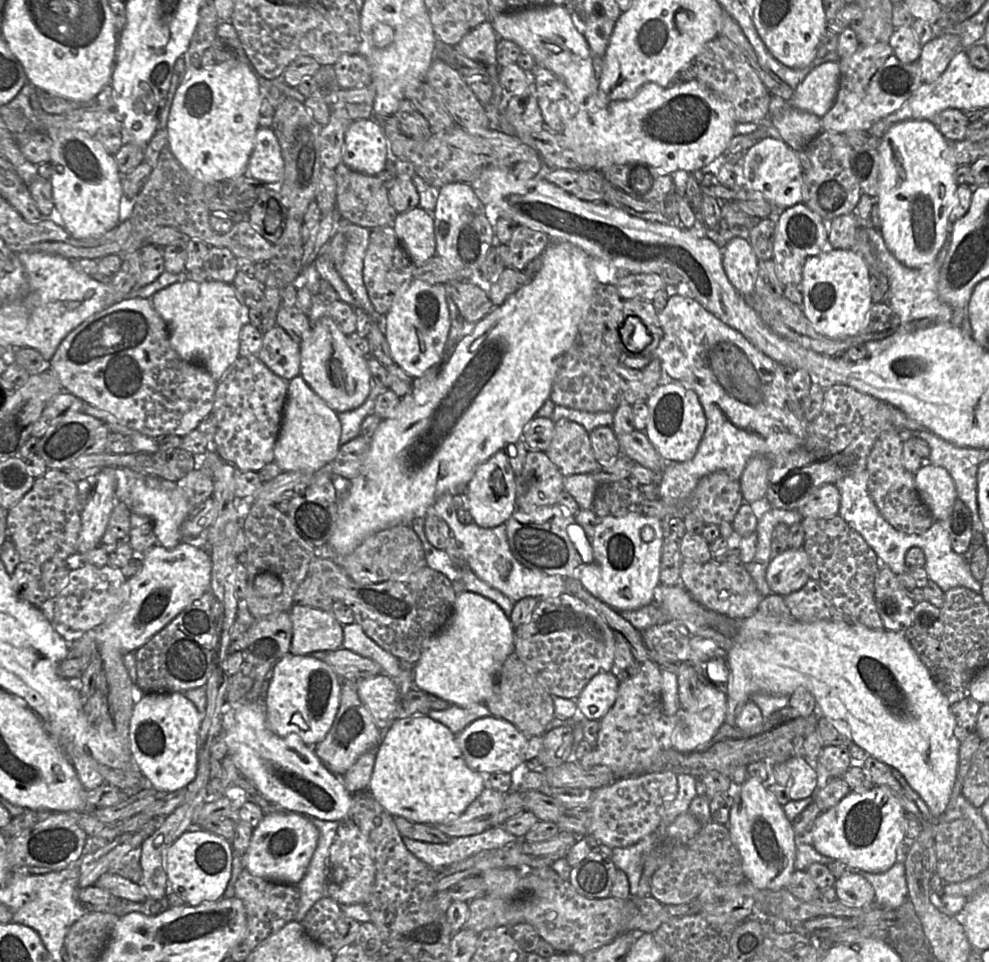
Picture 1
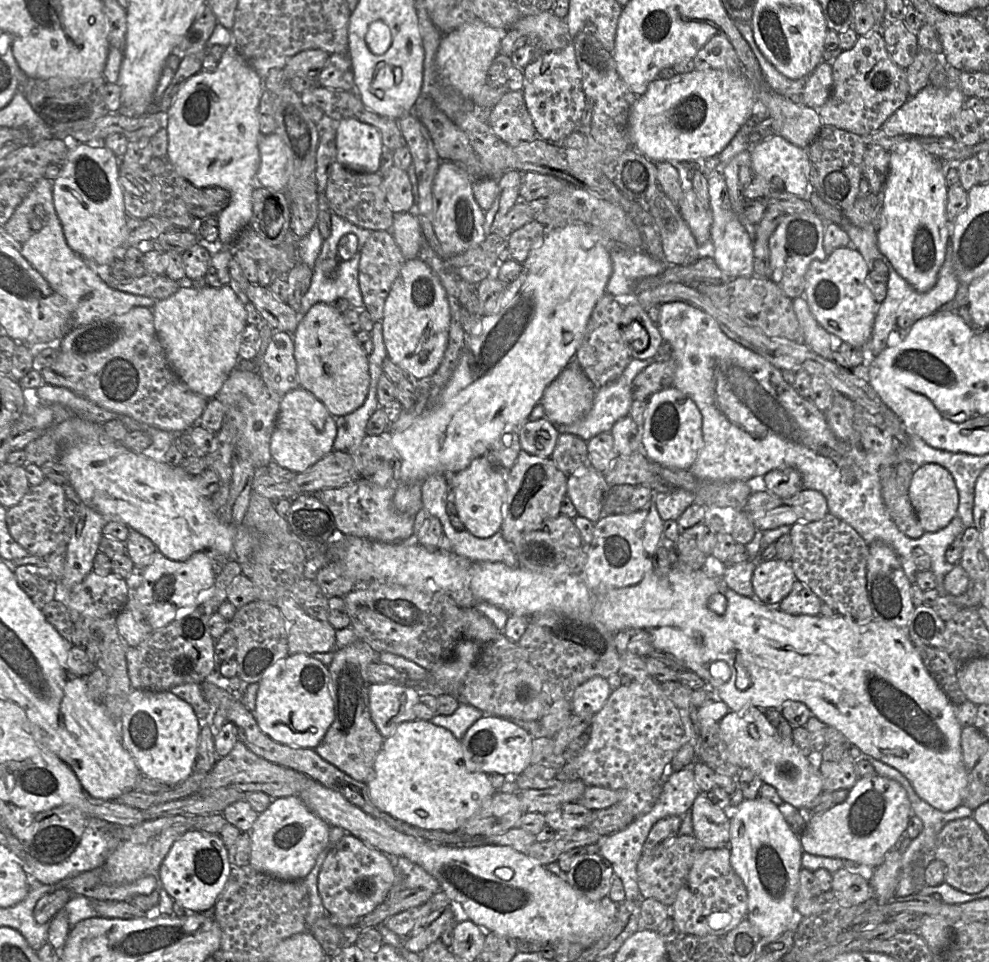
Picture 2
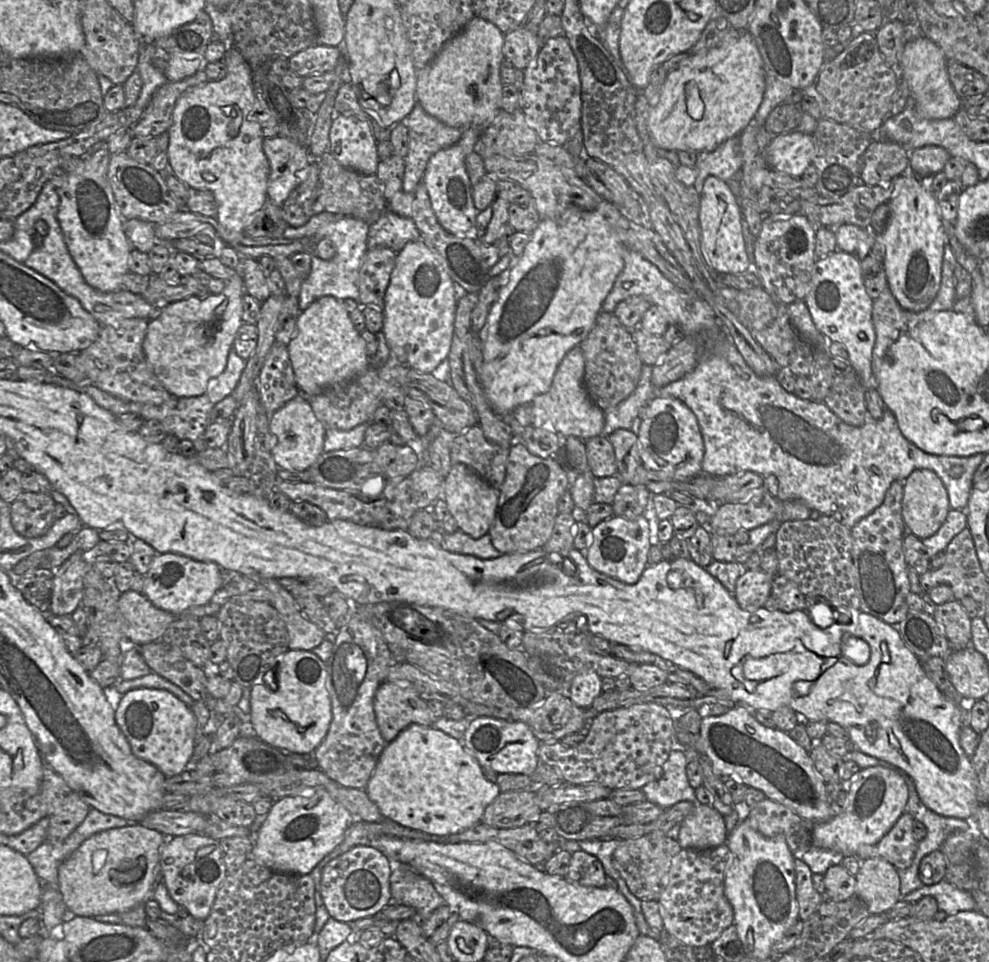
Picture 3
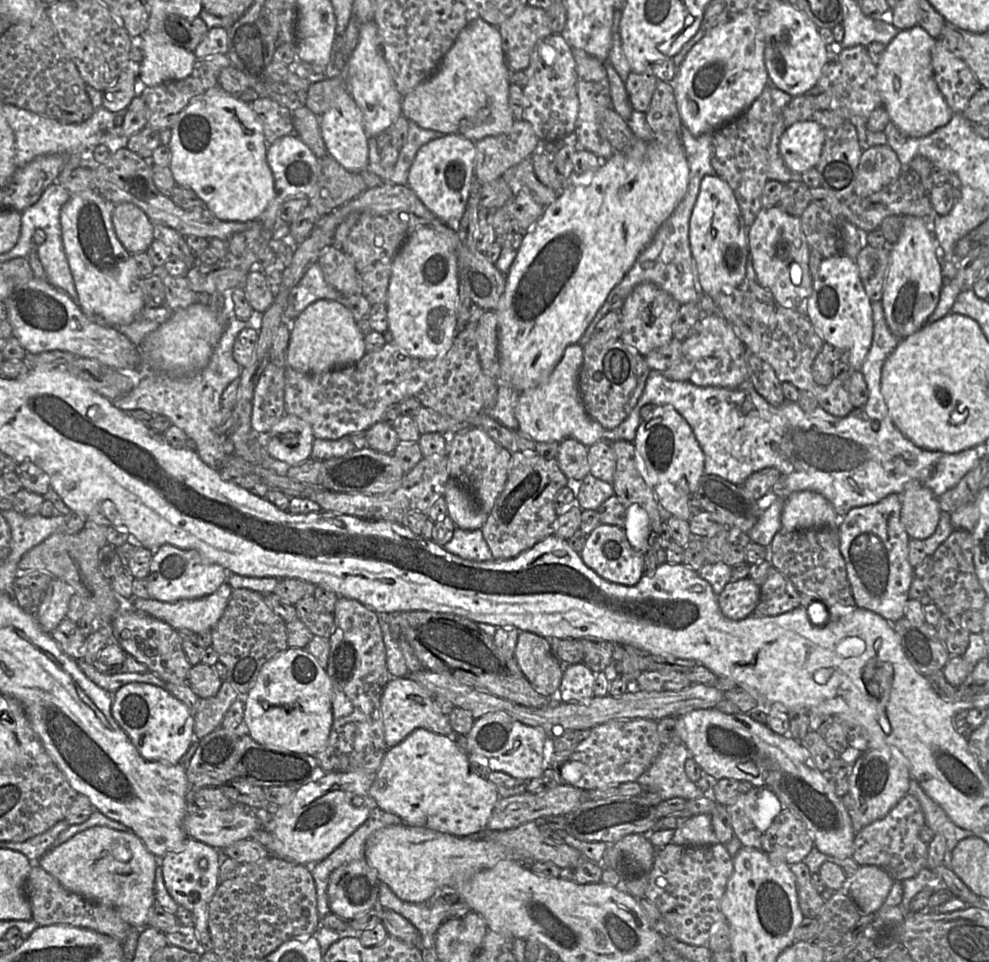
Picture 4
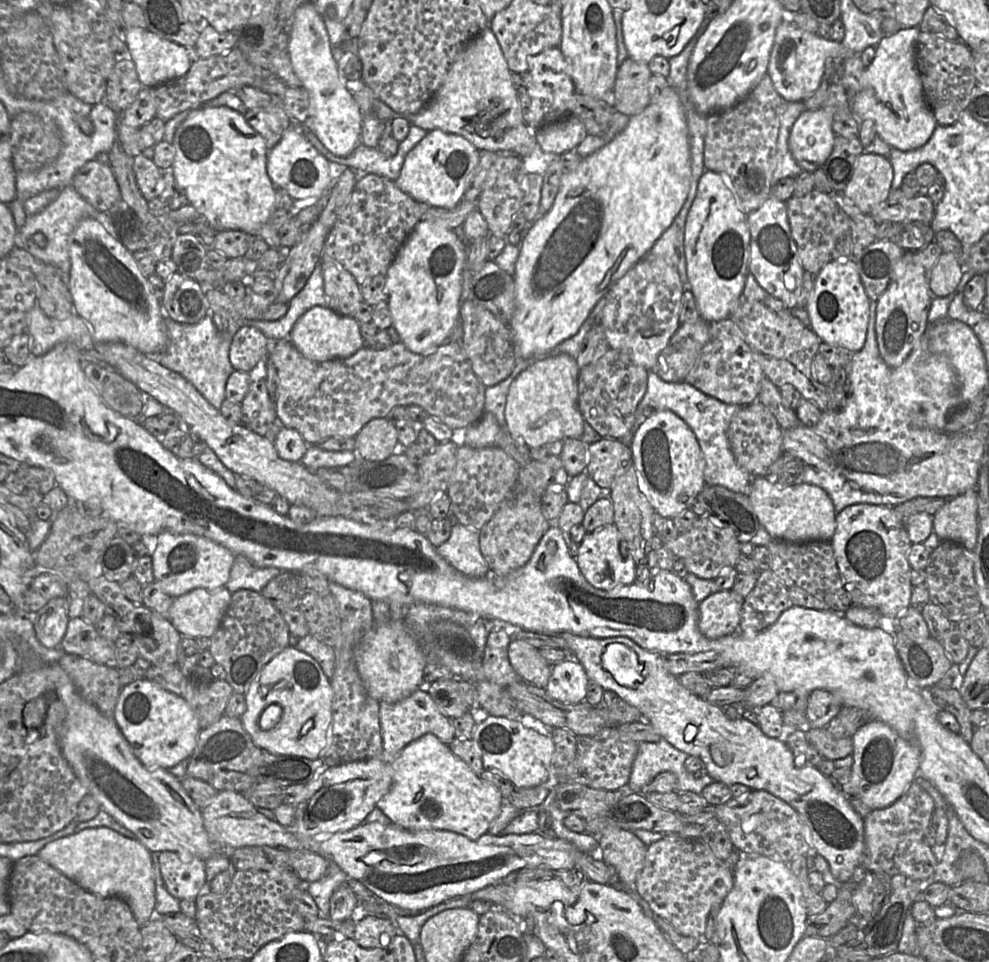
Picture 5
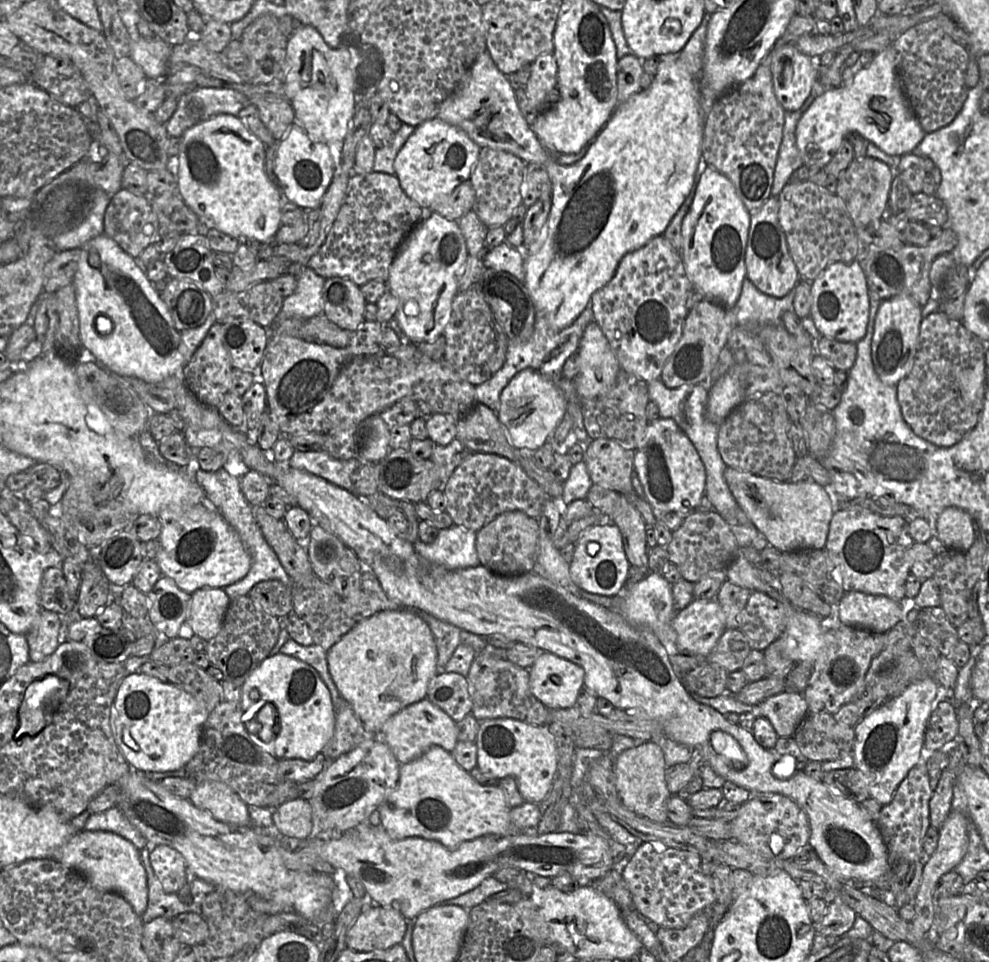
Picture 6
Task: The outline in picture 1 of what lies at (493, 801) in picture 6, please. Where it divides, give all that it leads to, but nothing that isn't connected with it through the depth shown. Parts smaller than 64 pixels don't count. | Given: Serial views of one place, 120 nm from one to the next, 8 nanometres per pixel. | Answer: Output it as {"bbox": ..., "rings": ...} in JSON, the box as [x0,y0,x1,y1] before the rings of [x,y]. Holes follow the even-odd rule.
{"bbox":[368,715,486,825],"rings":[[[402,715],[383,732],[368,791],[393,817],[437,825],[461,815],[486,787],[486,781],[468,768],[456,735],[427,715]]]}

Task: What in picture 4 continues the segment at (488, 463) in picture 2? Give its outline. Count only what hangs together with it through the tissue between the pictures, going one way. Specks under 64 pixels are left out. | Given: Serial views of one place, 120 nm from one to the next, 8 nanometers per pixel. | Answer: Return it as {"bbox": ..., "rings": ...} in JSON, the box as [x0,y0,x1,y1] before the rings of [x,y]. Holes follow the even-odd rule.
{"bbox":[443,478,488,530],"rings":[[[450,478],[446,484],[443,497],[445,498],[448,513],[457,528],[464,530],[481,529],[488,515],[476,505],[469,491]]]}

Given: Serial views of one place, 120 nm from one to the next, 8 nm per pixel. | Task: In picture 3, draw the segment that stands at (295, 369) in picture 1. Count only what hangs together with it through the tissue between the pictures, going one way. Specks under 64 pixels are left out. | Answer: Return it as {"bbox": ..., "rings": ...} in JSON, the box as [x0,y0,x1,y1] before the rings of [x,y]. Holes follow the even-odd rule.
{"bbox":[256,342,299,415],"rings":[[[274,342],[256,380],[256,389],[260,406],[269,415],[299,394],[287,346]]]}

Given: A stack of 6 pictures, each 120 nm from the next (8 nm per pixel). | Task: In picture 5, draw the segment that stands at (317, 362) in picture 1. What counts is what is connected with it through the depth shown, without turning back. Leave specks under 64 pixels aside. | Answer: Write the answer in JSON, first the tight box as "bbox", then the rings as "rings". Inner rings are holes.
{"bbox":[289,306,365,362],"rings":[[[314,306],[304,313],[294,325],[289,339],[305,358],[315,362],[348,358],[365,346],[360,323],[354,317],[339,315],[322,306]]]}

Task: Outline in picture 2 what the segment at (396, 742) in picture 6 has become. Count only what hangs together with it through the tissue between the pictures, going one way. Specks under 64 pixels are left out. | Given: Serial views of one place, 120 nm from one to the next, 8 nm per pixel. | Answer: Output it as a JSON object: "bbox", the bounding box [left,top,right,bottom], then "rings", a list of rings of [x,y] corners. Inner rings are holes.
{"bbox":[368,683,419,738],"rings":[[[371,683],[368,687],[372,721],[384,738],[405,721],[417,719],[414,706],[419,691],[411,684]]]}

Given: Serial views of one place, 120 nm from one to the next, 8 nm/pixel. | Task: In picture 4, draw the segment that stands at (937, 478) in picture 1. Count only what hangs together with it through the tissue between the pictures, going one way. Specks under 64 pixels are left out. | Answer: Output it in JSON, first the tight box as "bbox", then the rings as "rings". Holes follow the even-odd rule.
{"bbox":[901,483,941,540],"rings":[[[920,483],[907,484],[901,496],[901,522],[909,537],[925,540],[932,536],[941,515],[937,496]]]}

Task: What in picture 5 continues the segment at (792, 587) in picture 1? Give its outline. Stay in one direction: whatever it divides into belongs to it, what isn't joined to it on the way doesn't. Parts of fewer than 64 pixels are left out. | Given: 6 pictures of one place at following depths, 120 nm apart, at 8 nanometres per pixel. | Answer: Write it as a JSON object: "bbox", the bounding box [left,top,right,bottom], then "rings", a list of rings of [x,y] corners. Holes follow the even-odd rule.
{"bbox":[698,590,744,640],"rings":[[[732,590],[711,594],[698,604],[698,628],[714,640],[738,631],[744,598]]]}

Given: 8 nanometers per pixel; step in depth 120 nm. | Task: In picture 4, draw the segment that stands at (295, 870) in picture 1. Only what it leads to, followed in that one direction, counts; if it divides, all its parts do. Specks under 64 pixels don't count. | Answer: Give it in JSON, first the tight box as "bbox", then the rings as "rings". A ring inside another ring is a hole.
{"bbox":[272,772,376,865],"rings":[[[329,772],[295,790],[292,799],[279,807],[272,822],[275,855],[285,861],[311,865],[331,854],[368,818],[376,806],[370,795],[375,774]]]}

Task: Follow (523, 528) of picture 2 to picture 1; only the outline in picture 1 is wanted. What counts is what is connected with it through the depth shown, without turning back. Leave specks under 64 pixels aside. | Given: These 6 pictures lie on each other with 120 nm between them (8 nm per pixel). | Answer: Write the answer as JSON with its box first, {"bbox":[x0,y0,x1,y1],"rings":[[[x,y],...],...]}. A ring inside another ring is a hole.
{"bbox":[516,451,564,511],"rings":[[[528,451],[523,470],[516,477],[516,508],[530,511],[539,506],[557,505],[559,495],[564,490],[563,478],[559,469],[544,452]]]}

